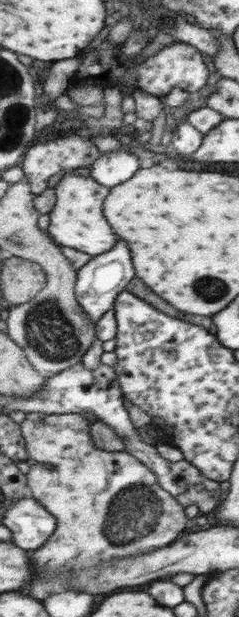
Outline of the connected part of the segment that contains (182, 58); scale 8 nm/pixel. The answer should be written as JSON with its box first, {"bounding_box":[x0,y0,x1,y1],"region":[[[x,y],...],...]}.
{"bounding_box":[134,42,208,98],"region":[[[172,42],[156,51],[152,56],[144,58],[134,67],[136,71],[136,89],[145,91],[157,98],[163,97],[172,89],[180,87],[187,92],[195,92],[206,83],[208,69],[202,61],[202,55],[197,48],[184,42]]]}

